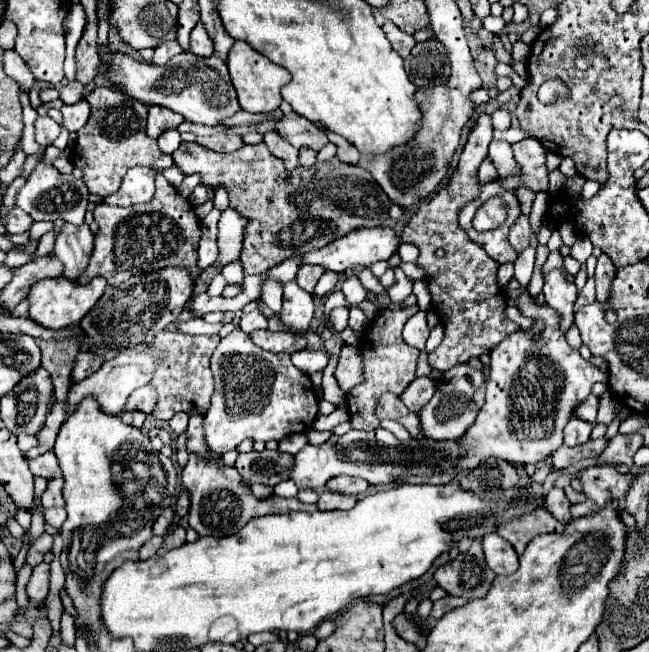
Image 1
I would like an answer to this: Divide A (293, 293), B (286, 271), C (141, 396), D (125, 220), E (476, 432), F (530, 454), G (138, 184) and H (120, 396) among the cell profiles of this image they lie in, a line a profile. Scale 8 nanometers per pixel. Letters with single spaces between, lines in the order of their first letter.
A
B
C
D
E F
G
H

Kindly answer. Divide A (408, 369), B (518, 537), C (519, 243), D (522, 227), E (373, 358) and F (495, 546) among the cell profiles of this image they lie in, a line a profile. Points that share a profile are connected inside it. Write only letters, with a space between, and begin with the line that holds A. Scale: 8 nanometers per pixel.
A E
B
C D
F

